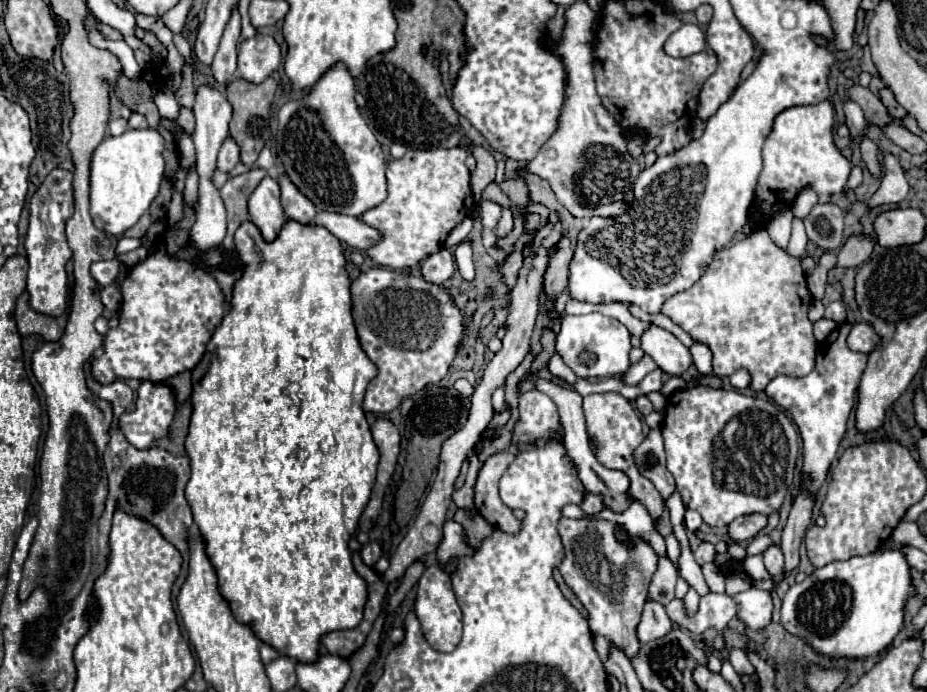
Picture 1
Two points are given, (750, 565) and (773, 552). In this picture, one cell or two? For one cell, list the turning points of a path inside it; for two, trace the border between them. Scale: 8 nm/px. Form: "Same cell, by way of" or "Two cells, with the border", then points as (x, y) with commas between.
Two cells, with the border (762, 554), (765, 566), (767, 567), (767, 572), (769, 572), (770, 577)

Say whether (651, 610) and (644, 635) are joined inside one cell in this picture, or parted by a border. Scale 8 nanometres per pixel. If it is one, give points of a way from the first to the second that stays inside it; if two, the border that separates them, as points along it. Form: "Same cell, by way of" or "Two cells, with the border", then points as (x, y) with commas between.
Same cell, by way of (648, 622)

